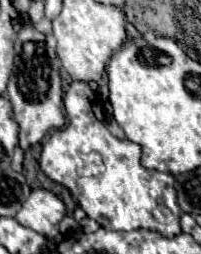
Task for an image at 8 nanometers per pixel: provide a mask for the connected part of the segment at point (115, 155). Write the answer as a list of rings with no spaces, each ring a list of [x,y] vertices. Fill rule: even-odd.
[[[84,81],[72,83],[64,95],[64,109],[68,119],[66,127],[56,129],[42,147],[42,173],[64,185],[86,211],[86,215],[104,229],[132,231],[142,227],[158,231],[164,237],[180,234],[182,211],[177,204],[174,177],[170,173],[142,167],[140,145],[128,139],[122,141],[108,131],[98,93],[94,93]],[[160,207],[170,209],[170,223],[166,225],[160,223],[160,217],[156,215]]]

